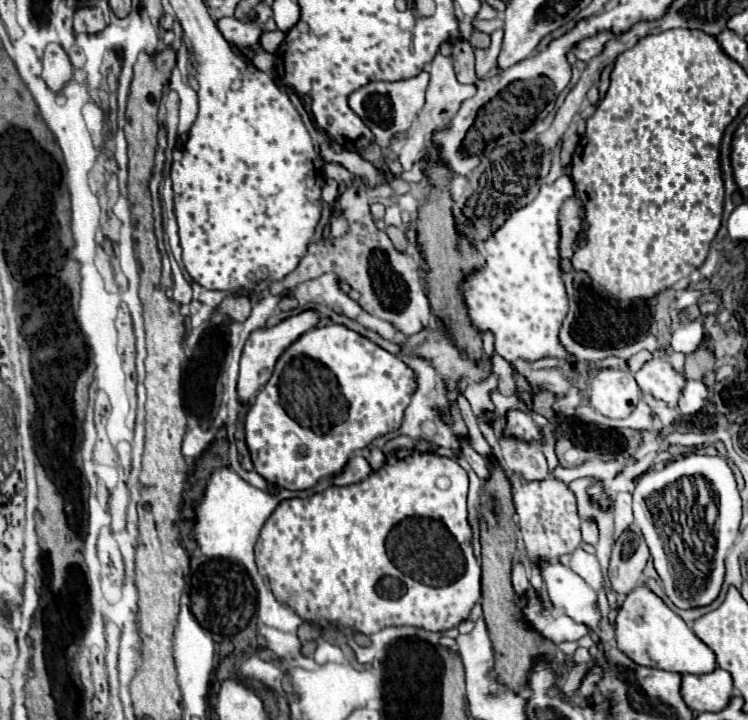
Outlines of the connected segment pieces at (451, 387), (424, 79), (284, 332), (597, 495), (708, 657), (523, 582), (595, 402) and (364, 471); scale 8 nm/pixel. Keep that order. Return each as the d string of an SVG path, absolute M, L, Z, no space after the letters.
M437 326L435 332L423 330L421 334L409 336L403 344L393 344L393 342L389 342L389 340L383 340L379 334L375 334L375 332L371 332L371 330L363 330L363 334L365 334L365 338L369 338L373 344L379 344L381 348L385 348L387 352L391 352L391 354L395 354L395 356L401 356L401 352L407 350L409 354L413 354L413 356L417 356L417 358L423 358L423 360L431 362L431 364L435 366L437 374L441 376L443 390L449 392L449 394L457 390L457 384L459 384L461 378L469 378L469 380L481 382L481 380L487 378L487 374L491 372L489 356L493 356L495 350L493 350L493 334L489 331L484 332L482 336L482 348L483 352L485 352L485 358L481 360L481 366L473 366L473 362L469 362L469 358L461 358L461 354L457 354L457 348L455 348L455 346L449 346L449 342L445 342L445 334L441 334L441 326Z
M423 70L421 74L399 82L369 82L367 86L355 90L349 96L351 110L367 124L367 128L375 136L375 142L381 146L381 150L387 150L391 146L391 140L397 134L405 134L411 128L419 110L425 104L427 82L429 82L429 72Z
M313 310L301 312L297 316L291 316L287 320L283 320L281 324L273 326L273 328L259 328L255 332L251 332L245 348L243 348L243 356L241 356L241 372L239 372L239 384L237 384L237 392L239 392L239 400L243 404L247 404L249 400L255 398L255 394L267 384L267 380L273 374L273 368L277 364L277 358L307 330L311 330L317 324L317 314Z
M603 480L593 482L593 484L587 488L587 494L589 494L591 502L597 504L597 506L601 506L601 508L611 508L611 506L613 506L613 500L611 500L611 496L609 496L607 490L605 490Z
M637 586L623 600L615 618L615 640L633 662L677 674L709 674L717 668L713 650L647 586Z
M517 560L513 564L513 588L515 588L515 594L519 594L519 596L529 588L529 580L527 580L525 566L521 560Z
M617 368L599 370L589 386L591 406L607 418L627 418L641 398L641 390L631 372Z
M351 456L349 462L345 464L345 468L335 474L331 478L331 484L335 486L349 486L349 484L357 484L363 478L367 478L371 474L371 466L363 456Z

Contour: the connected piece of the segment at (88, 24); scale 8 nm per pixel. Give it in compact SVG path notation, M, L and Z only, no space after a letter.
M91 6L91 8L77 8L73 14L73 28L75 32L87 32L87 34L97 34L107 26L101 8Z

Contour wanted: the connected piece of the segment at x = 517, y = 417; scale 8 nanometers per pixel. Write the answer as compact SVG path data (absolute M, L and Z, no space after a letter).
M519 410L509 412L509 422L507 422L505 432L515 434L515 436L525 438L525 440L537 440L539 438L539 426L533 422L531 414L519 412Z

